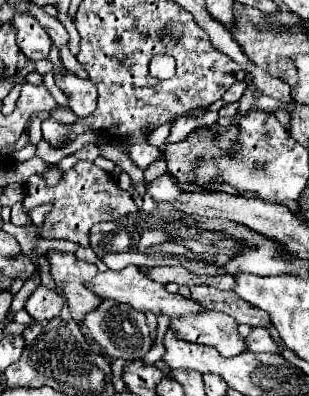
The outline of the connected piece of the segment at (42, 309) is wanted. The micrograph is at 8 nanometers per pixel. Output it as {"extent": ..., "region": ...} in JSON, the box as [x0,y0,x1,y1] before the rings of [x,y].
{"extent":[25,285,65,323],"region":[[[39,285],[39,287],[29,295],[29,307],[25,307],[25,309],[29,309],[29,315],[31,315],[35,321],[43,323],[43,321],[55,319],[55,317],[61,313],[63,305],[65,305],[65,301],[61,299],[61,295],[57,295],[55,291]]]}

